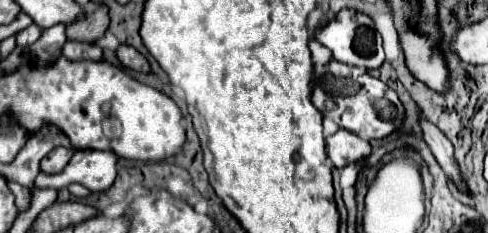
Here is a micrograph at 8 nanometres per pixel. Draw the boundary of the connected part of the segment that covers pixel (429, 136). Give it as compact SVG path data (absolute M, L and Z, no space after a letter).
M419 117L419 125L421 125L421 133L425 143L431 147L435 159L439 161L439 165L443 167L443 171L457 183L457 187L461 191L465 191L465 181L461 181L461 173L457 173L457 163L453 163L453 147L447 141L447 137L425 117Z

